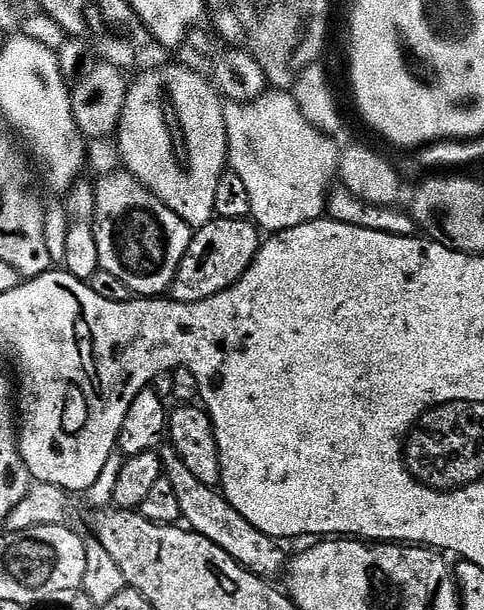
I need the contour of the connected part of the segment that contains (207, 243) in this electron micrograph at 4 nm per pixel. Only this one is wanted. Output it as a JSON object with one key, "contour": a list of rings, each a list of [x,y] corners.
{"contour":[[[216,218],[199,227],[193,233],[190,248],[186,256],[182,256],[182,264],[172,281],[171,301],[197,302],[229,290],[250,269],[253,255],[261,248],[262,238],[259,236],[258,227],[251,220]]]}

